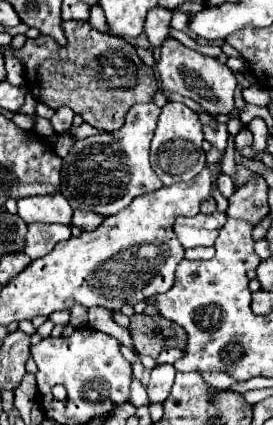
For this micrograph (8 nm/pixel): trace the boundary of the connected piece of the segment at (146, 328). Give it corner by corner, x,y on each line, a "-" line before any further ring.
134,314
130,318
130,334
134,340
134,348
138,354
146,354
150,358
158,358
162,348
172,346
184,350
188,336
182,326
162,318
162,316
144,316

